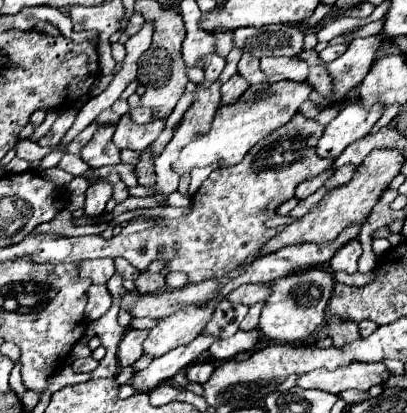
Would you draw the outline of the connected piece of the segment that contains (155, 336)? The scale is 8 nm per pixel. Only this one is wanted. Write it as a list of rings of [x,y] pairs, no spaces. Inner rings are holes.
[[[217,301],[205,307],[185,307],[165,319],[159,319],[157,327],[149,331],[149,337],[143,343],[145,355],[161,357],[179,345],[191,343],[211,319],[215,307]]]

